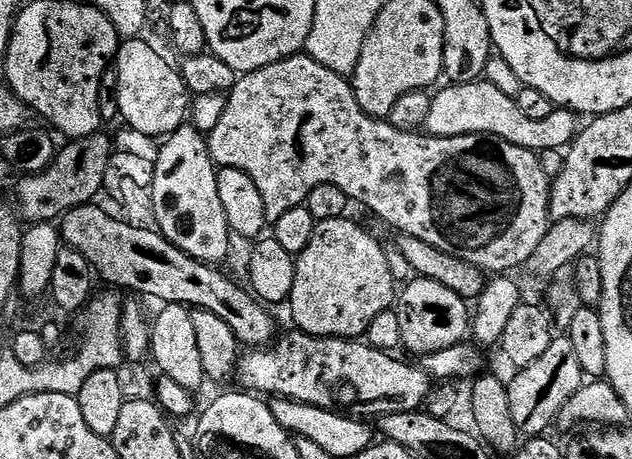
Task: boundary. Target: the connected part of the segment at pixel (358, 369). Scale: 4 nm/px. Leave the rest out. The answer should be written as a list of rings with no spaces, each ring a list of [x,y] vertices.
[[[291,331],[285,336],[283,333],[271,346],[253,347],[239,357],[235,375],[240,376],[244,383],[241,385],[247,391],[253,394],[269,392],[272,398],[284,397],[331,409],[334,404],[332,391],[336,384],[345,384],[356,395],[360,403],[359,415],[364,418],[419,412],[427,405],[434,381],[423,367],[416,365],[415,368],[404,360],[395,360],[397,357],[393,353],[378,350],[360,338],[347,340]]]

